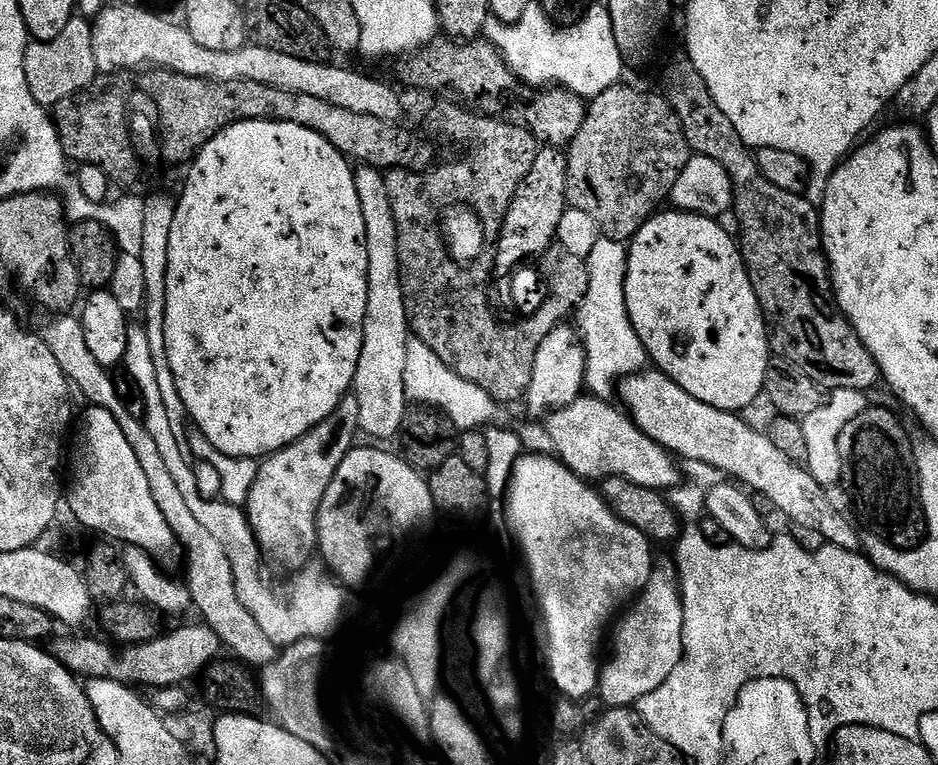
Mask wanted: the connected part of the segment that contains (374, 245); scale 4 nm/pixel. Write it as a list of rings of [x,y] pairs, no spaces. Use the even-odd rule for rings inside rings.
[[[360,166],[355,169],[358,186],[358,202],[362,202],[362,218],[366,218],[366,258],[368,259],[368,297],[366,298],[366,318],[362,354],[358,358],[358,370],[354,374],[352,392],[358,402],[359,431],[373,436],[373,441],[384,442],[399,437],[404,409],[410,401],[406,394],[406,346],[410,339],[408,315],[402,298],[402,282],[398,266],[398,232],[394,226],[394,210],[390,210],[390,198],[386,195],[383,175],[372,167]]]

